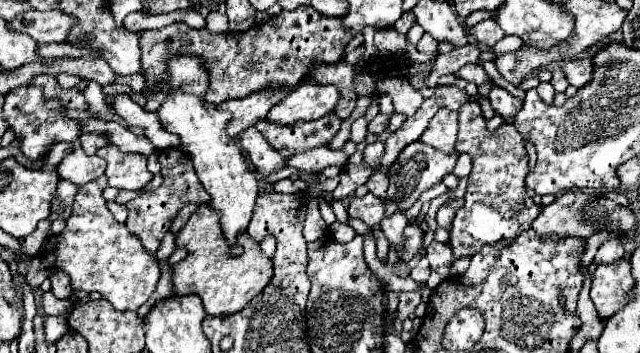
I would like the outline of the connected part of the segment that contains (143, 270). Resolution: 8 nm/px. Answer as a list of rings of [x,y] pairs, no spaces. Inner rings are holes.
[[[105,175],[79,187],[65,231],[45,245],[43,255],[49,267],[69,275],[73,291],[97,291],[101,297],[109,299],[115,309],[137,311],[157,287],[161,275],[159,265],[145,253],[141,241],[129,233],[123,223],[115,221],[103,197],[105,187]]]

